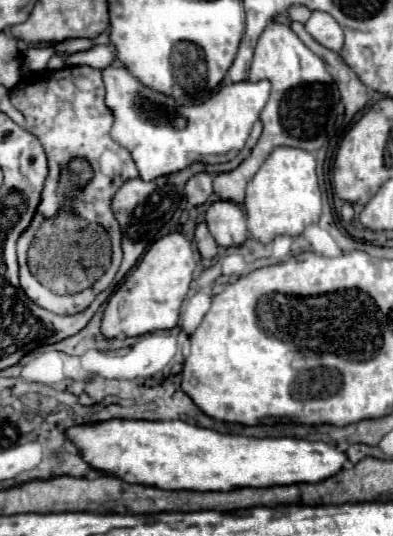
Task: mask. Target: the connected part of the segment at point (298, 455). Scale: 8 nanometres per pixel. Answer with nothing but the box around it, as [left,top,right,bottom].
[65,419,347,491]

